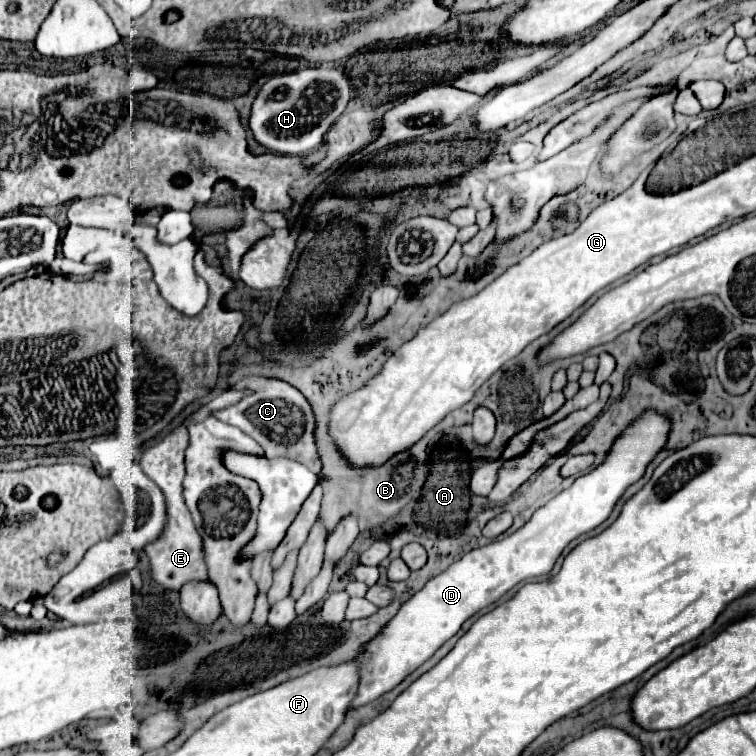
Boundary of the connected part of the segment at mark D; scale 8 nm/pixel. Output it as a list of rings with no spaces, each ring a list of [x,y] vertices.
[[[648,408],[646,412],[642,412],[640,416],[634,418],[634,424],[628,424],[628,430],[622,436],[618,436],[618,440],[614,440],[614,444],[610,448],[610,454],[606,456],[606,460],[600,466],[596,466],[592,472],[576,478],[570,488],[562,490],[558,496],[554,496],[550,502],[546,502],[542,508],[538,508],[522,528],[518,528],[516,532],[512,532],[504,540],[494,540],[494,542],[490,542],[490,544],[486,544],[482,548],[470,550],[458,562],[454,562],[448,570],[444,570],[442,574],[428,580],[426,586],[422,590],[418,590],[406,604],[402,604],[402,608],[386,624],[386,628],[374,640],[370,640],[364,646],[364,650],[358,654],[360,692],[358,692],[356,700],[352,702],[352,708],[368,704],[374,698],[382,696],[384,692],[392,690],[396,684],[400,684],[412,670],[416,670],[422,662],[426,662],[448,638],[452,638],[460,630],[464,620],[468,620],[478,610],[494,604],[512,586],[516,586],[518,582],[522,582],[526,578],[536,578],[536,576],[548,574],[552,570],[554,562],[558,560],[558,556],[562,554],[562,550],[574,538],[594,530],[596,526],[600,526],[610,516],[610,512],[614,510],[616,502],[626,492],[626,488],[630,484],[638,482],[644,476],[646,466],[654,460],[654,456],[660,450],[664,450],[664,446],[668,442],[668,434],[670,434],[670,418],[668,418],[668,414],[662,414],[662,412],[654,410],[654,408]]]

